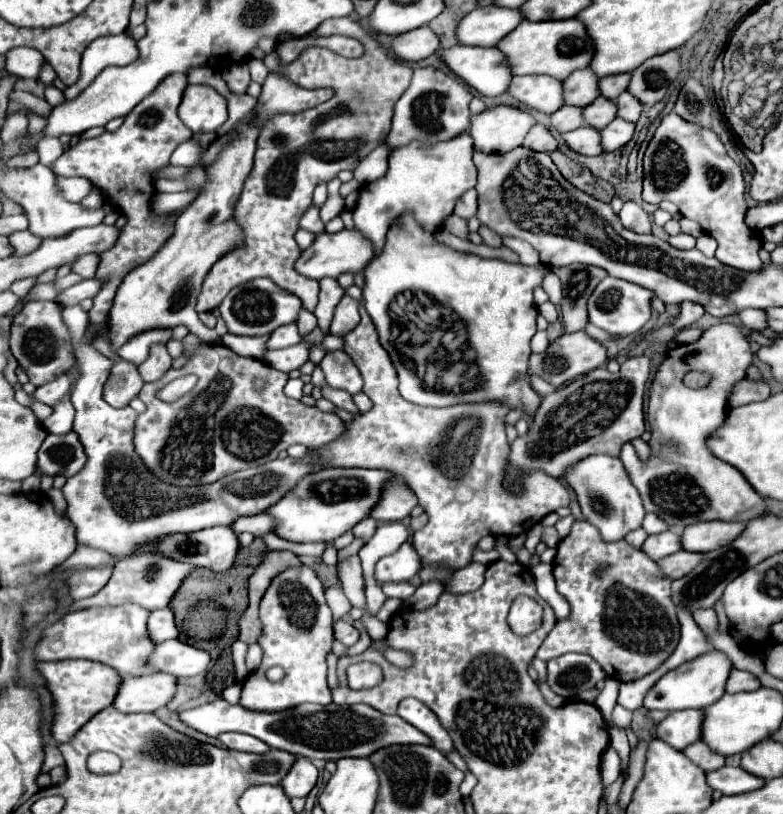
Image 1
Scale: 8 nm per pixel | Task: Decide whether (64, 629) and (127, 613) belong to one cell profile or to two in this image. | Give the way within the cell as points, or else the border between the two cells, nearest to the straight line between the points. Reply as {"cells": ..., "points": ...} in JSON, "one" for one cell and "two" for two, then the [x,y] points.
{"cells":"one","points":[[95,623]]}

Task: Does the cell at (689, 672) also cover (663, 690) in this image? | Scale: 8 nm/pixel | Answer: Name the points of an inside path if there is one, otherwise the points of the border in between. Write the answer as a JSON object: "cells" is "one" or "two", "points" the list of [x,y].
{"cells":"one","points":[[677,687]]}

